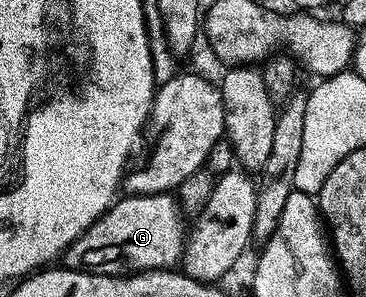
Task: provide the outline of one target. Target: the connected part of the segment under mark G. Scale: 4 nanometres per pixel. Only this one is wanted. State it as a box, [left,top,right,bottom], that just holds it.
[63,195,187,276]

